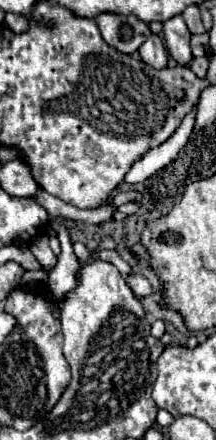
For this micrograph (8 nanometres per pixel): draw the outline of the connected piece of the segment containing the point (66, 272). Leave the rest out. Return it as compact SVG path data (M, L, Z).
M53 220L50 226L56 231L57 238L61 244L61 254L57 256L57 262L53 268L47 270L47 284L49 290L55 294L55 298L63 300L63 292L69 292L71 288L75 288L75 280L77 280L77 270L79 270L79 260L73 254L73 246L69 242L69 234L65 223Z

